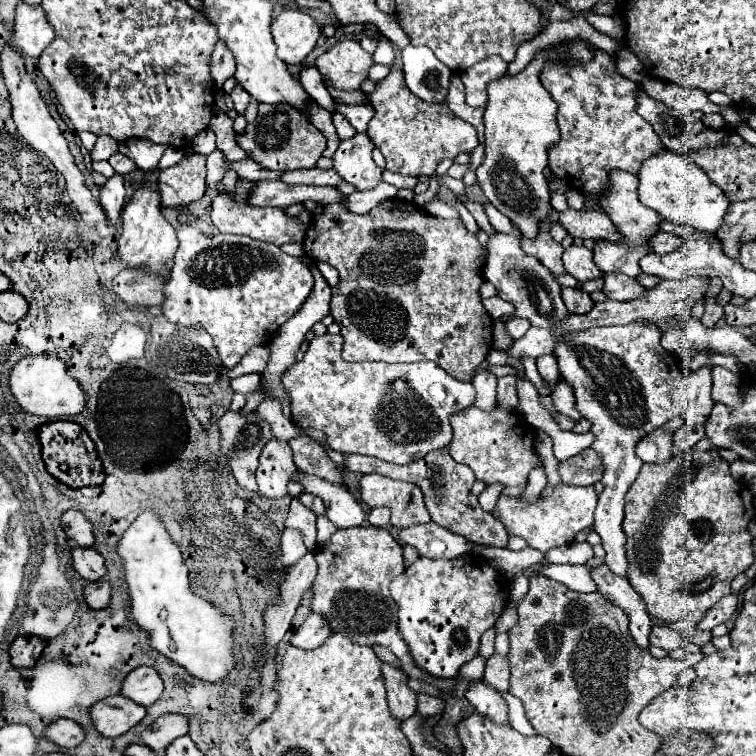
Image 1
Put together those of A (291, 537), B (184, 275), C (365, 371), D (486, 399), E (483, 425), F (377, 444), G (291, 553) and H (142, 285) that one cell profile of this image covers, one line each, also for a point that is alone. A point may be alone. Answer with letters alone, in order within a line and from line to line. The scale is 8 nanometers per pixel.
A G
B
C F
D
E
H

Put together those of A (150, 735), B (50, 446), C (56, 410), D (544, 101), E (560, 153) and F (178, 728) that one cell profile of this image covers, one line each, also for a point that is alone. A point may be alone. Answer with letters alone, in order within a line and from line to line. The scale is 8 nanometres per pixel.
A F
B
C
D
E

